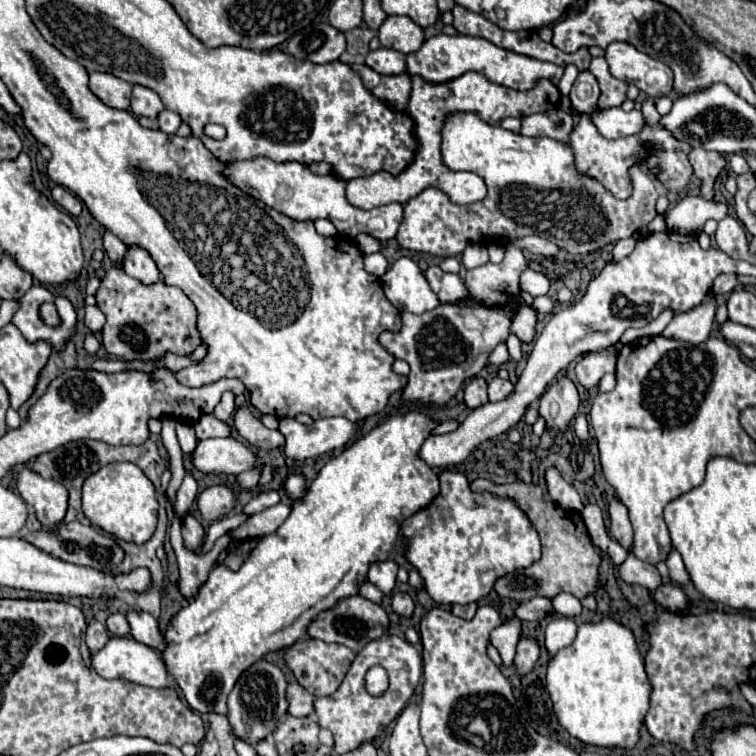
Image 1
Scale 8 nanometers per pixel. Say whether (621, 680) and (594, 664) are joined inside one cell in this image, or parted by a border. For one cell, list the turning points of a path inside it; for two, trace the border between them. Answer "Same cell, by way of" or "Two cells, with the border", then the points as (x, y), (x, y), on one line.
Same cell, by way of (620, 686), (605, 674)

